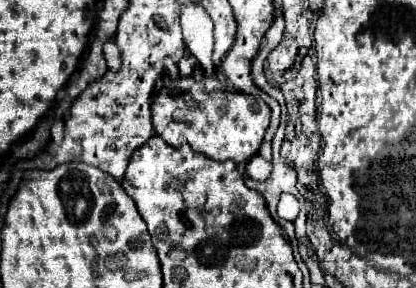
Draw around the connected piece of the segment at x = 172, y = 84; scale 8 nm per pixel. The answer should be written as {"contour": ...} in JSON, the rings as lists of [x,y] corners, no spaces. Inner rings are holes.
{"contour":[[[193,73],[187,77],[167,79],[151,101],[151,119],[157,135],[173,147],[189,143],[191,149],[215,161],[233,159],[235,163],[243,163],[259,151],[265,129],[269,127],[271,109],[255,95],[225,89],[215,73],[201,73],[199,77]]]}

